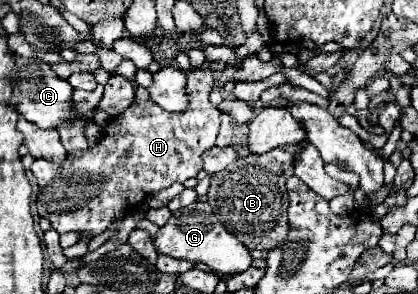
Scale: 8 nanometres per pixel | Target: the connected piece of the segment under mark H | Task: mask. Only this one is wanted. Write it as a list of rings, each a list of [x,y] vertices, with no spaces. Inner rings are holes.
[[[196,68],[196,70],[190,70],[190,72],[188,72],[188,78],[186,78],[186,94],[188,94],[188,108],[186,108],[186,110],[182,110],[182,112],[166,112],[166,110],[162,110],[158,104],[154,104],[152,100],[146,100],[146,102],[140,102],[140,104],[132,104],[132,106],[128,106],[122,114],[114,116],[114,118],[108,122],[108,126],[104,128],[102,140],[100,140],[94,148],[88,148],[86,152],[74,152],[74,154],[72,154],[72,160],[70,160],[68,164],[56,166],[56,164],[50,164],[50,162],[46,162],[46,160],[42,160],[42,158],[40,158],[40,160],[34,160],[32,166],[30,166],[30,170],[32,170],[32,174],[36,176],[36,182],[38,182],[38,186],[40,186],[40,192],[38,192],[38,198],[36,198],[36,210],[38,210],[38,214],[40,214],[42,218],[48,218],[48,220],[52,222],[52,228],[58,230],[60,234],[72,232],[72,230],[74,230],[74,232],[78,232],[80,236],[86,236],[86,234],[88,234],[88,236],[94,236],[94,234],[104,232],[104,230],[110,226],[110,222],[112,222],[114,216],[126,214],[128,210],[132,210],[134,206],[138,206],[140,202],[144,202],[150,194],[160,192],[160,190],[168,188],[168,186],[174,184],[174,182],[186,182],[188,178],[194,178],[194,176],[202,170],[202,154],[204,154],[208,148],[216,146],[216,136],[218,136],[218,128],[220,128],[220,116],[222,116],[222,112],[220,112],[218,108],[214,108],[214,106],[210,104],[210,100],[208,100],[208,94],[210,94],[210,90],[212,90],[212,84],[214,84],[214,72],[212,72],[210,68]]]

